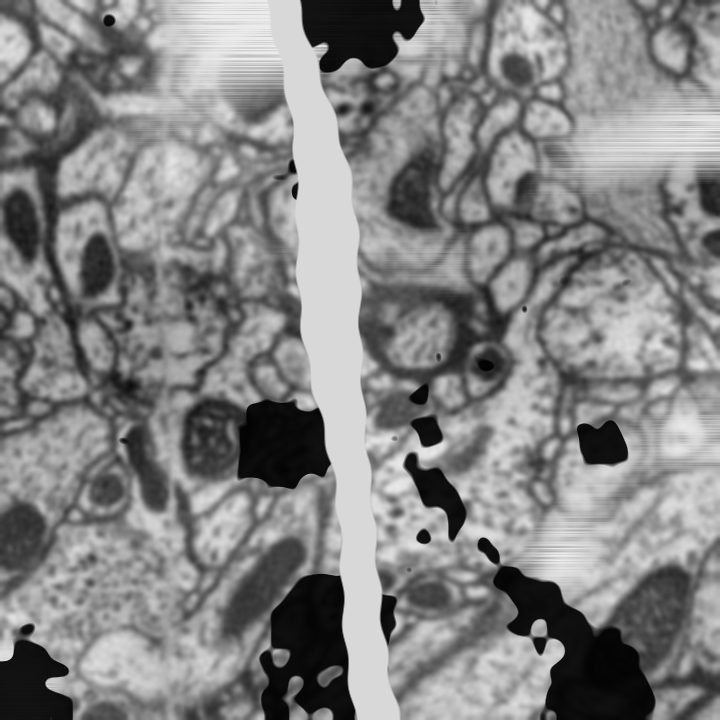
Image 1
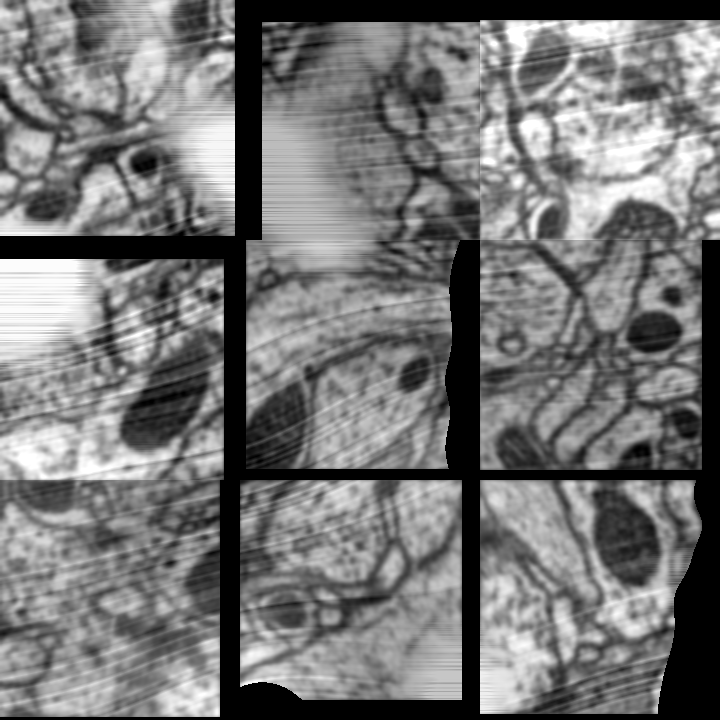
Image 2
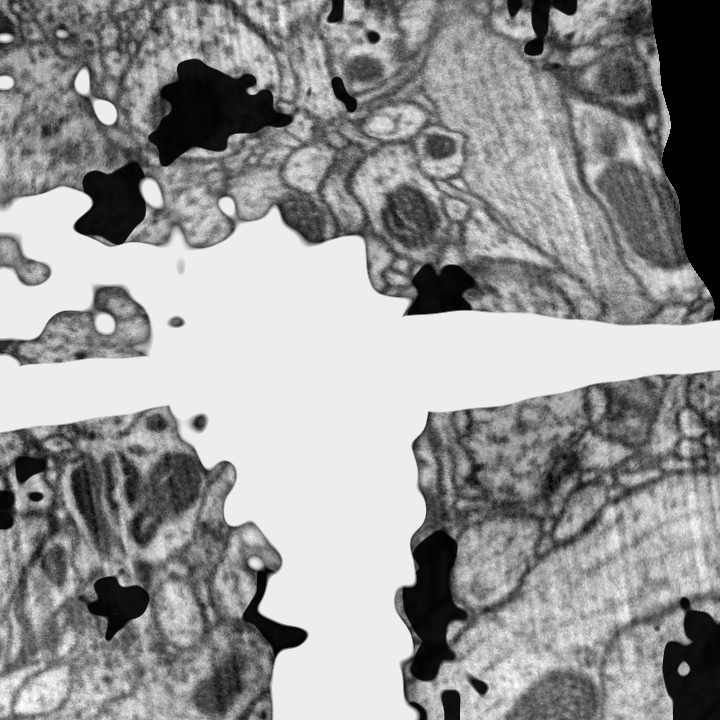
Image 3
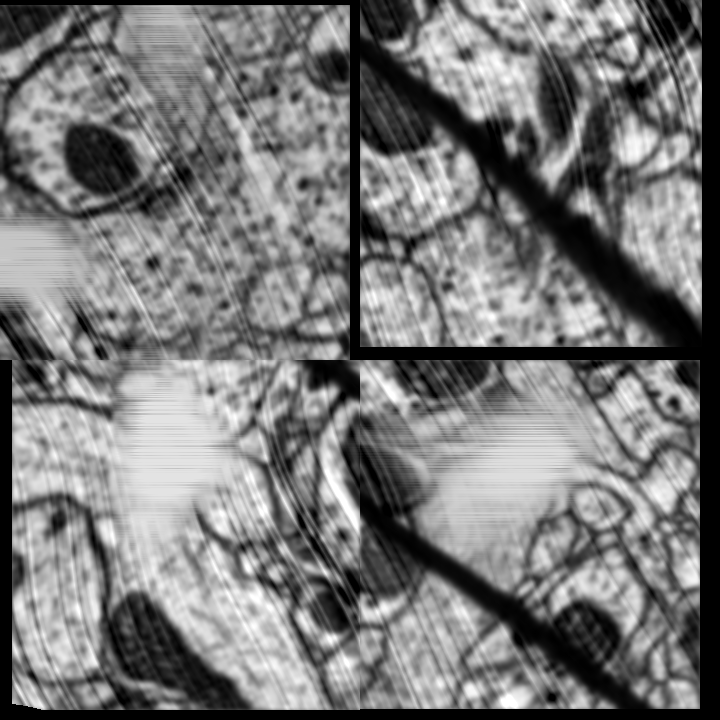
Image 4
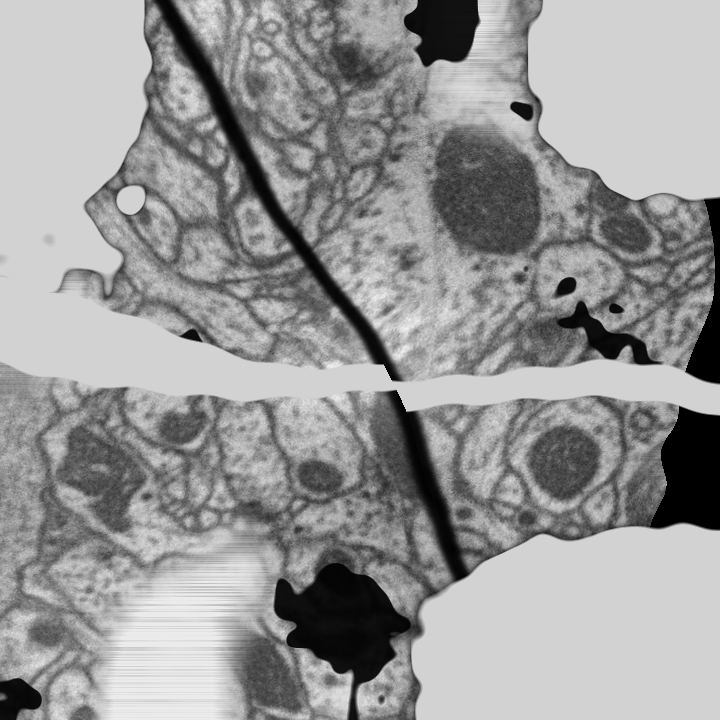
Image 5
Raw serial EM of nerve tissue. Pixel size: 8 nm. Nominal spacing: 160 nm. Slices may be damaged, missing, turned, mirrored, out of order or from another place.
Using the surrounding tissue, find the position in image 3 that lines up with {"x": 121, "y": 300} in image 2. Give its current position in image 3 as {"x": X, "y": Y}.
{"x": 161, "y": 567}

